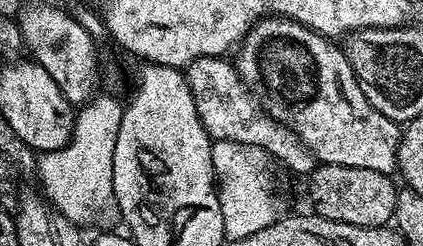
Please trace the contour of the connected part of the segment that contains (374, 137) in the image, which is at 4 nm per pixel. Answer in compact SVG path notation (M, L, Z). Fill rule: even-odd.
M266 16L257 19L236 47L235 65L239 76L250 86L262 86L269 94L261 94L259 101L265 112L279 124L291 128L299 140L316 156L318 163L339 164L347 168L371 168L371 172L392 175L397 168L397 149L401 143L402 127L379 112L363 96L353 69L345 58L345 51L323 34L316 34L291 18Z

